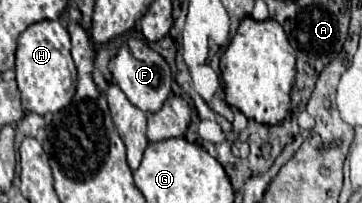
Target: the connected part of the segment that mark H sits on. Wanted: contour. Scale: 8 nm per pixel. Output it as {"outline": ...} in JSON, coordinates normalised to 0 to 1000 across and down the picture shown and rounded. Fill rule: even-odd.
{"outline":[[[160,103],[94,113],[50,182],[44,409],[50,409],[50,438],[61,458],[66,547],[127,567],[127,557],[155,557],[155,547],[188,527],[188,507],[199,498],[204,448],[210,448],[210,330],[204,330],[204,300],[193,281],[193,172]]]}

